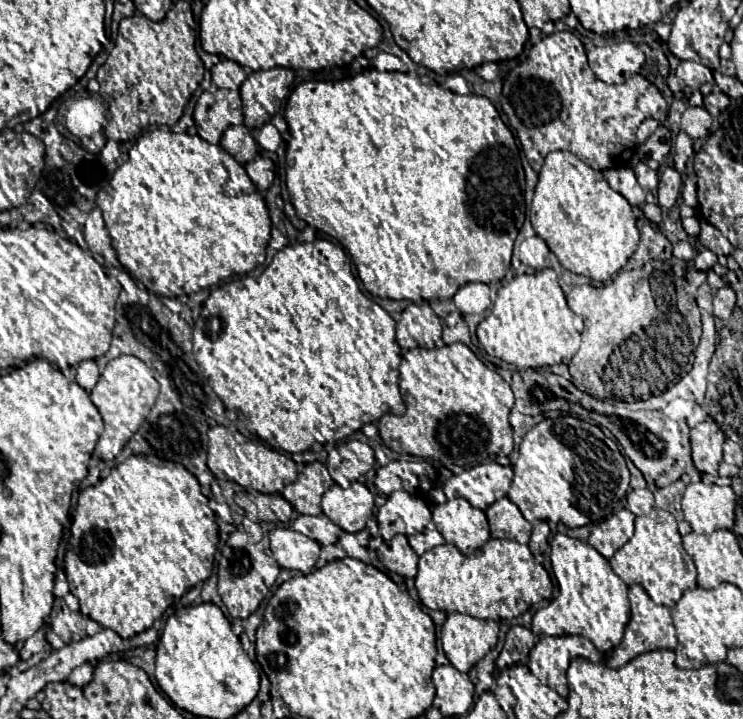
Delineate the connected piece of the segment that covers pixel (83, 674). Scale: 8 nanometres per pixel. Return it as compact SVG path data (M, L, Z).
M82 664L82 666L78 666L78 668L72 670L68 682L72 686L84 686L84 684L90 682L90 678L92 678L92 666L90 664Z

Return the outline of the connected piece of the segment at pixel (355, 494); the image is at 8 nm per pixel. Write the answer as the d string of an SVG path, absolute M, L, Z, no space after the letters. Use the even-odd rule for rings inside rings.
M352 482L350 488L332 484L320 502L322 512L344 532L360 532L372 514L372 506L374 498L360 482Z

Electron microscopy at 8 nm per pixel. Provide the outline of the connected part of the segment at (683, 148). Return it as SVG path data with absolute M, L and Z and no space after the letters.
M678 134L676 142L674 142L674 168L678 172L684 172L684 166L688 162L688 158L692 158L694 150L692 150L692 142L686 134Z

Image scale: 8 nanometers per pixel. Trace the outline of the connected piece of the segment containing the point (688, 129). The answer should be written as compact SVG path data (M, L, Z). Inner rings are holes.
M690 106L690 108L682 114L682 130L684 130L692 140L706 138L710 126L712 126L712 116L708 114L706 108L692 108L692 106Z

